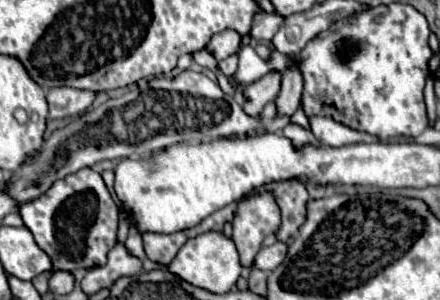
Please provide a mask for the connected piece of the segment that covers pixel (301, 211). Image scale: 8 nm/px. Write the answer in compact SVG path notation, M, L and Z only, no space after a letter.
M289 180L285 184L269 184L261 190L275 192L275 200L281 208L281 228L279 228L279 240L287 242L291 236L297 234L299 226L303 224L307 216L307 200L309 192L301 182Z

